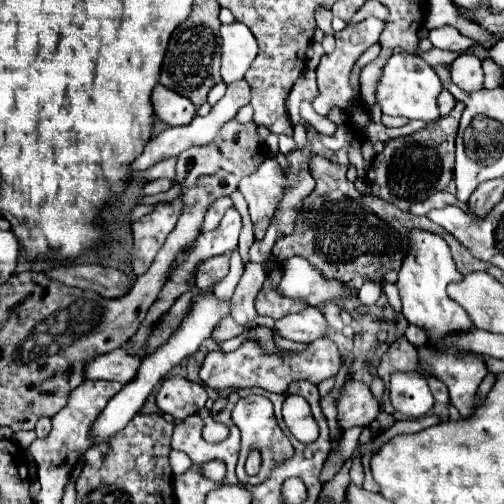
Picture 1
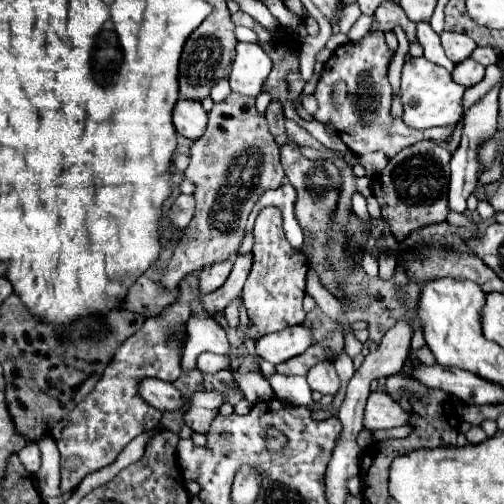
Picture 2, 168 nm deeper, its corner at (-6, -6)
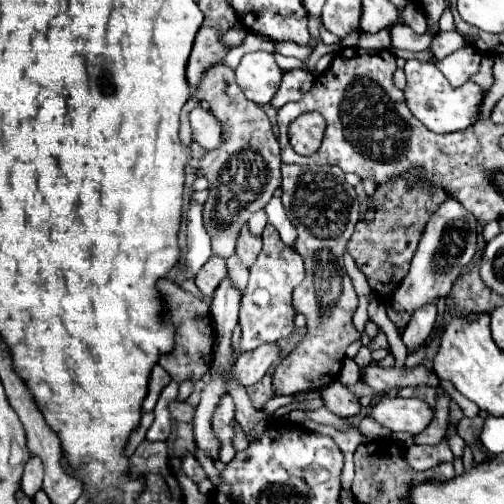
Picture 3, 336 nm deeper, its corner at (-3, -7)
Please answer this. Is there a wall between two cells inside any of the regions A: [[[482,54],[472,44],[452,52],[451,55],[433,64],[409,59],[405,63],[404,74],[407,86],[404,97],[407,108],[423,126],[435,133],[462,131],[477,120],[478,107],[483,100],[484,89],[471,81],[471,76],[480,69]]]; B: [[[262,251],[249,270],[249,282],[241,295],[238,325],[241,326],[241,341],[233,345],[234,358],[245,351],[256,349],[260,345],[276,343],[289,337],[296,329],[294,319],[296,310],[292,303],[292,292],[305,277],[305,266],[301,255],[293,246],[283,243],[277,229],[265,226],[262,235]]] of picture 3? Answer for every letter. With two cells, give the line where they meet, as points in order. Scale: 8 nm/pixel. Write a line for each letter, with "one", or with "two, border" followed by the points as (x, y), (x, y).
A: two, border (436, 64), (438, 70), (453, 86), (458, 86), (470, 80)
B: one

